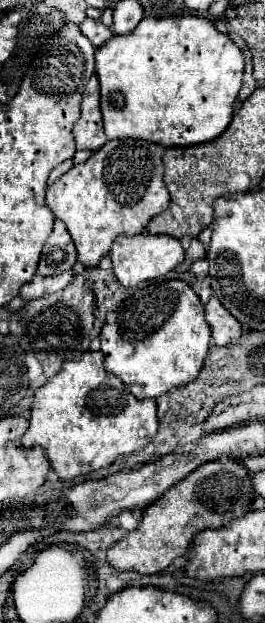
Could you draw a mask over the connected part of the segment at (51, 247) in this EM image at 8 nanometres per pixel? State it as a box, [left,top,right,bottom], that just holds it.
[37,220,77,276]

